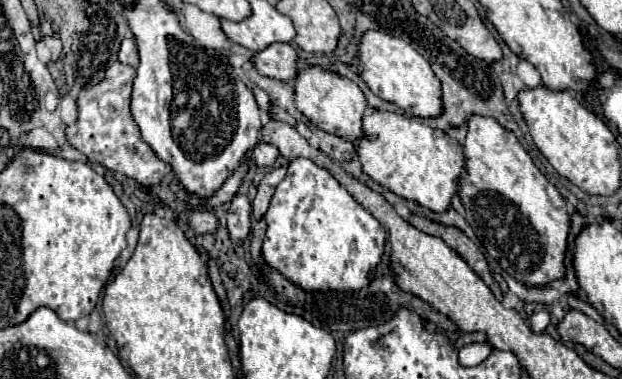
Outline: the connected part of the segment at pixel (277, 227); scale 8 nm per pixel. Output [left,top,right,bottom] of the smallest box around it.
[265,159,383,291]

